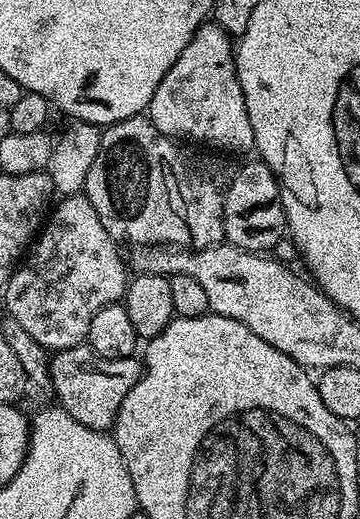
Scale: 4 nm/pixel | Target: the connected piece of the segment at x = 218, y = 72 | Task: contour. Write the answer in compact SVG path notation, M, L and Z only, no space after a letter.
M208 20L202 26L197 28L197 32L193 36L193 40L189 40L189 44L185 44L185 52L181 52L181 56L177 56L177 64L173 64L173 68L169 68L169 72L165 72L165 80L161 80L161 84L157 84L157 92L153 92L153 100L149 107L149 117L161 133L172 140L182 140L187 144L195 144L191 142L204 142L204 147L219 150L232 150L233 153L239 154L242 150L251 150L255 145L253 140L253 124L249 124L249 112L245 108L245 96L241 92L241 80L237 76L237 68L235 67L235 59L237 57L236 47L233 45L232 35L229 35L214 21Z

